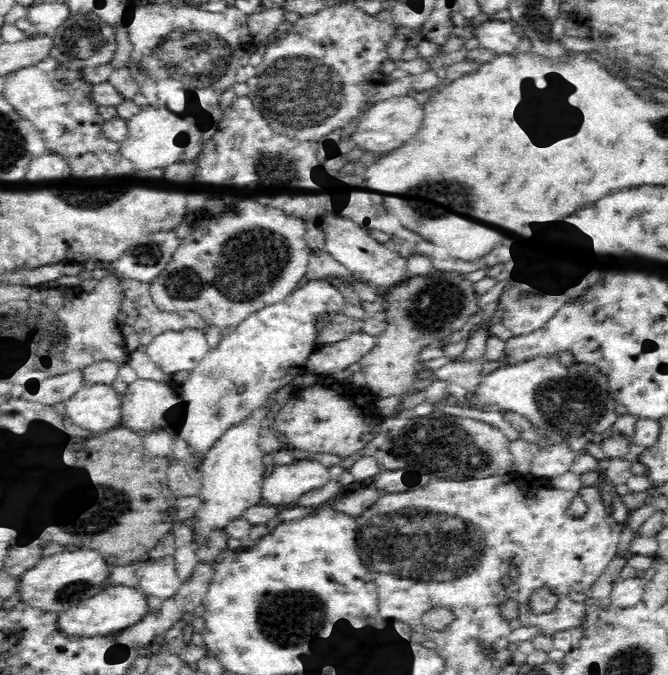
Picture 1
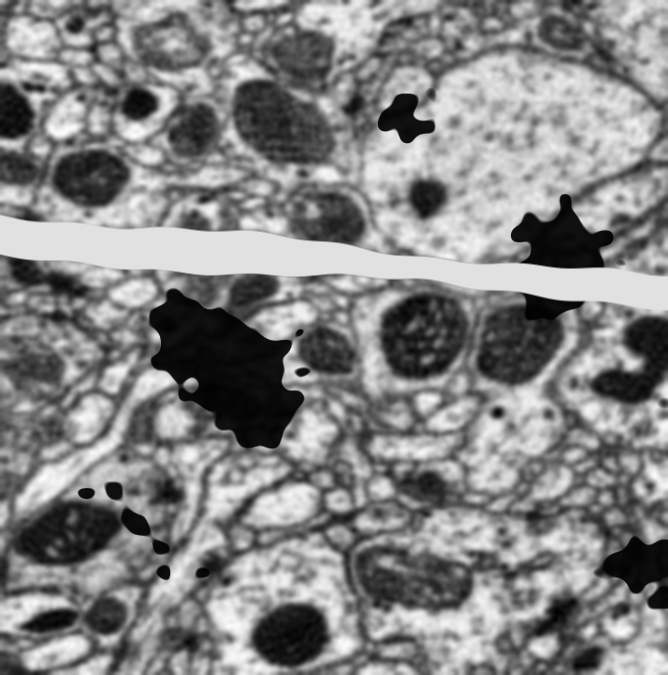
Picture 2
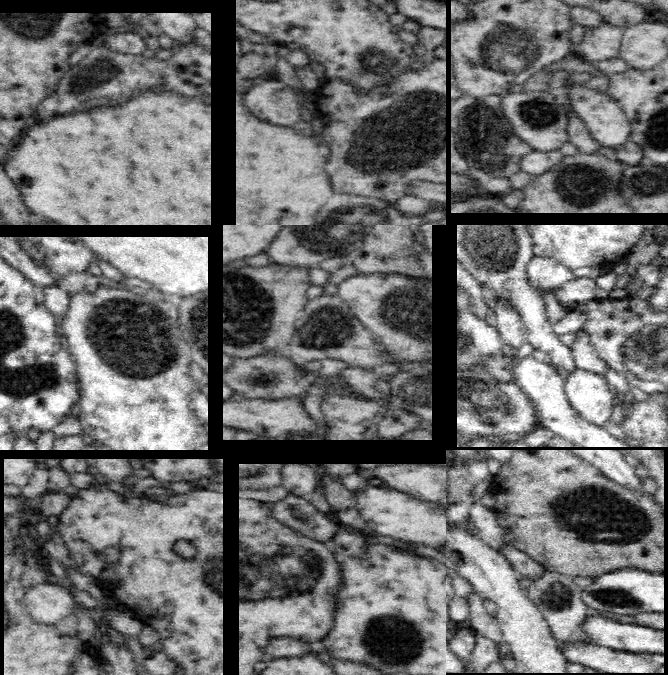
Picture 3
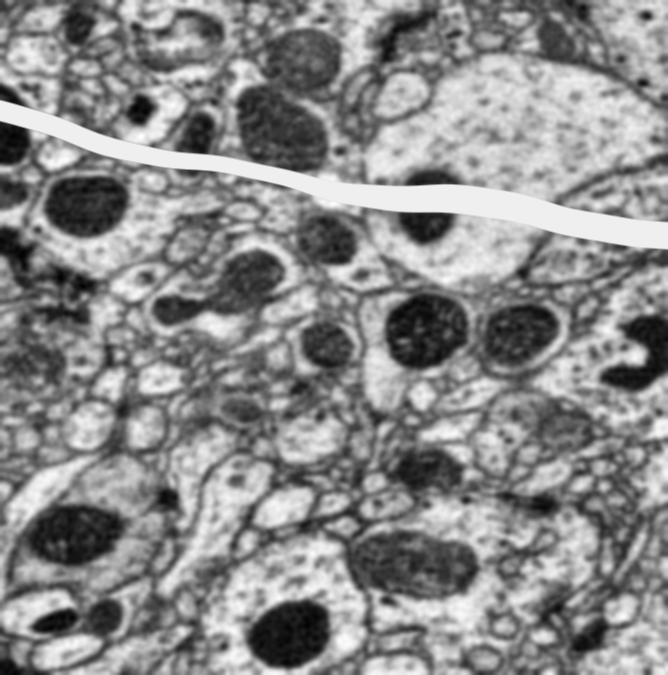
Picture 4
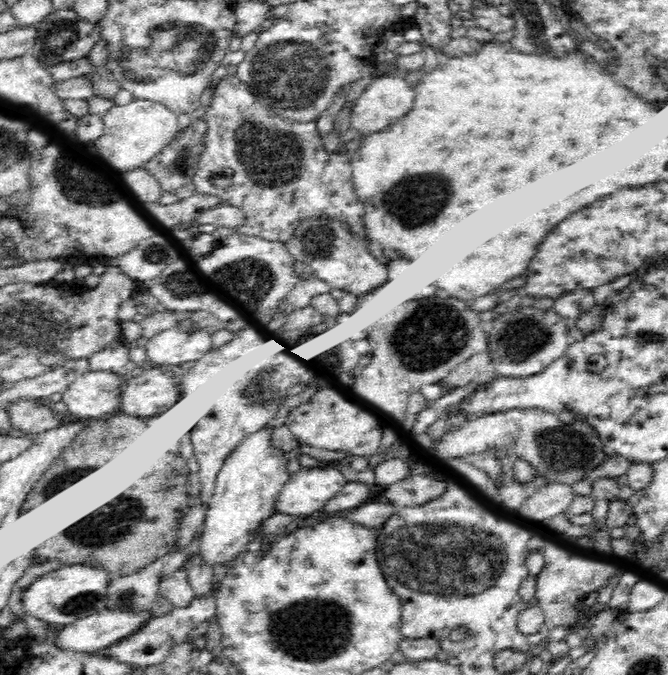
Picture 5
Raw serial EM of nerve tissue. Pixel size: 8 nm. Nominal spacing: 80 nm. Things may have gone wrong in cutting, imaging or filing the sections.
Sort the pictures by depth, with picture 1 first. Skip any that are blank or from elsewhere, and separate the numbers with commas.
1, 5, 4, 2, 3

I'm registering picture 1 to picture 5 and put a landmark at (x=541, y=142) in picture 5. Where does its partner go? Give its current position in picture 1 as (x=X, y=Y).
(x=549, y=165)

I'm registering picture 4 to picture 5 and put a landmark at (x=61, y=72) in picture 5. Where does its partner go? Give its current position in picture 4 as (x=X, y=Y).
(x=87, y=51)

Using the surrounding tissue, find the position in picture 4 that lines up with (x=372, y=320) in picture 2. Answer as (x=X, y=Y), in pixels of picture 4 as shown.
(x=372, y=316)

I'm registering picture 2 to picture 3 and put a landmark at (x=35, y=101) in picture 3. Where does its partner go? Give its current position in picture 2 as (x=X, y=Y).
(x=623, y=64)

